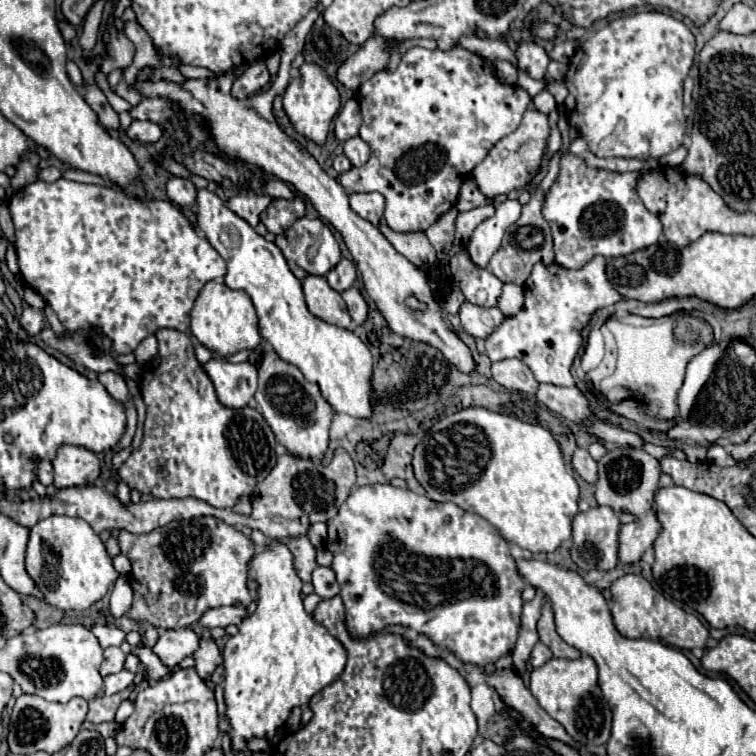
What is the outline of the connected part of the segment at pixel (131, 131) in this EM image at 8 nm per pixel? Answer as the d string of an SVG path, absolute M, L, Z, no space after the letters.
M133 120L131 126L127 128L127 136L131 140L139 140L143 144L153 144L161 138L163 134L163 128L155 122L149 122L149 120Z

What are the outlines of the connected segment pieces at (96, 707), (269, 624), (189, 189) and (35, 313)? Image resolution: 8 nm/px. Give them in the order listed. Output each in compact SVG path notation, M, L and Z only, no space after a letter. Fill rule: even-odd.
M123 690L123 692L117 692L115 696L97 696L89 702L89 714L87 714L87 720L93 722L93 724L101 724L101 722L109 722L109 720L115 720L115 712L119 708L119 704L129 698L131 690Z
M271 540L261 552L257 552L249 560L249 578L257 582L257 608L251 616L247 616L239 624L239 632L231 636L223 648L223 666L225 666L225 702L227 702L227 718L229 718L229 736L233 744L233 752L241 752L247 748L249 738L265 738L277 742L283 734L279 734L279 726L285 726L291 708L305 706L313 694L335 682L347 662L347 652L335 636L327 632L319 622L313 620L309 612L303 608L299 574L293 568L293 556L287 544L279 540Z
M171 176L167 180L167 198L177 204L177 206L187 206L191 208L195 204L195 186L189 178L177 178Z
M25 308L23 316L21 316L21 326L29 332L29 334L39 334L45 326L47 326L47 320L45 320L45 314L43 310L37 310L37 308Z

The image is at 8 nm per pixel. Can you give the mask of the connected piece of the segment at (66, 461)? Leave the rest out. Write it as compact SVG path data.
M63 444L53 460L53 484L57 488L93 484L99 478L99 458L81 446Z

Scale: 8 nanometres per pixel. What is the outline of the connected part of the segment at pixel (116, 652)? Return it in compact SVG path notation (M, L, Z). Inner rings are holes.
M117 646L105 648L105 660L103 660L103 664L101 664L101 676L115 674L115 672L123 670L125 658L127 658L127 654L125 654L121 648L117 648Z

